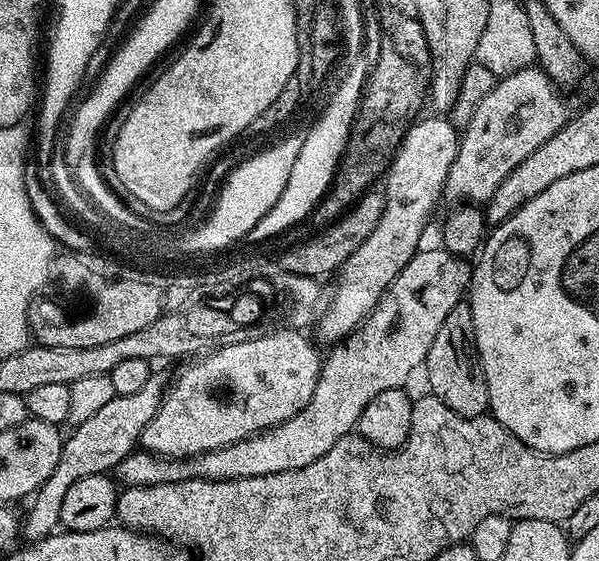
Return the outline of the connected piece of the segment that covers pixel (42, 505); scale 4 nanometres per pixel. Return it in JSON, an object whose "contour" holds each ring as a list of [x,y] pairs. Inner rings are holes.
{"contour":[[[152,373],[149,381],[137,389],[137,393],[116,395],[109,401],[109,405],[101,405],[93,417],[78,424],[75,432],[63,440],[61,457],[53,469],[53,473],[40,485],[30,500],[31,508],[27,511],[27,521],[22,524],[22,534],[28,535],[28,540],[38,541],[54,535],[60,530],[61,503],[65,501],[65,492],[73,481],[81,481],[81,477],[93,477],[104,473],[111,473],[119,466],[125,456],[131,454],[140,446],[143,431],[153,421],[165,398],[165,383],[159,380],[159,375]]]}

